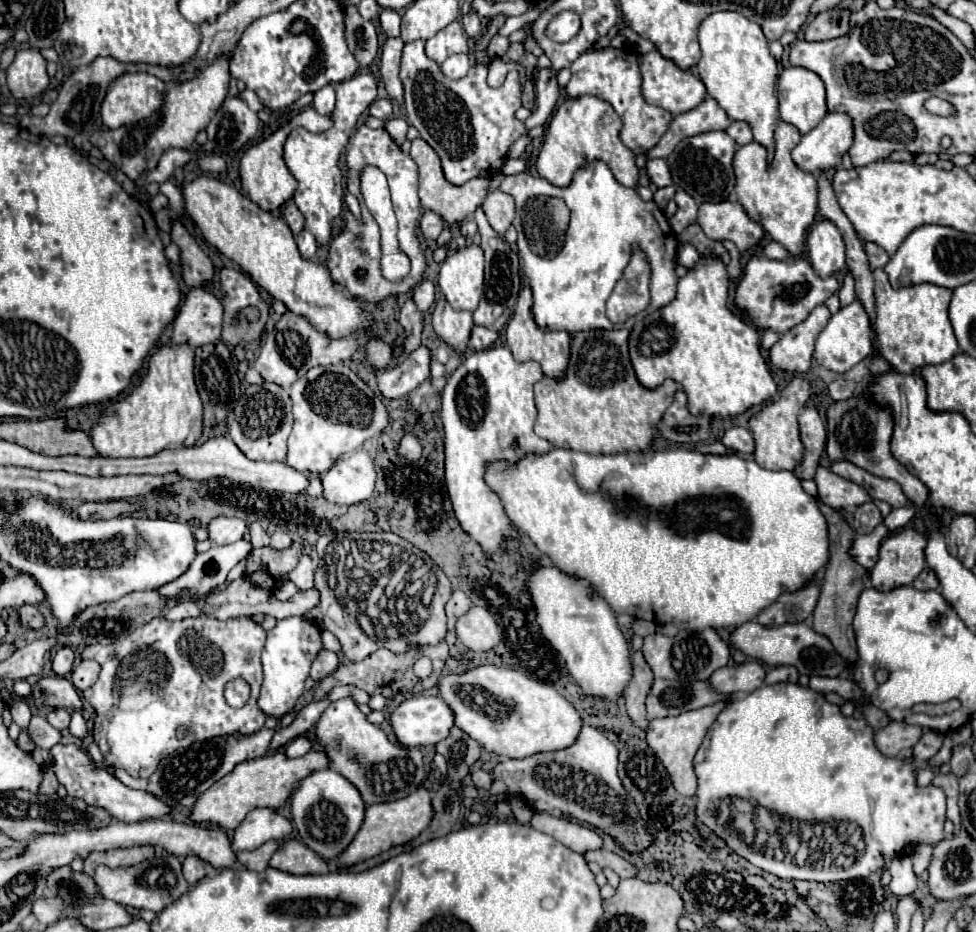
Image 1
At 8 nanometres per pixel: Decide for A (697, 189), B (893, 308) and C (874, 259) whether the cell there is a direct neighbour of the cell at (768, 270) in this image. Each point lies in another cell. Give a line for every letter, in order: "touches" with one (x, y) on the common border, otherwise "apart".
A: apart
B: apart
C: apart

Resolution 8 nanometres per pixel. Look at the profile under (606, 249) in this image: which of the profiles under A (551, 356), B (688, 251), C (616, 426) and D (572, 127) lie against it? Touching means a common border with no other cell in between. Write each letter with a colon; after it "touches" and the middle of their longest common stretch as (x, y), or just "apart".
A: touches (534, 316)
B: touches (676, 252)
C: touches (597, 328)
D: touches (583, 165)

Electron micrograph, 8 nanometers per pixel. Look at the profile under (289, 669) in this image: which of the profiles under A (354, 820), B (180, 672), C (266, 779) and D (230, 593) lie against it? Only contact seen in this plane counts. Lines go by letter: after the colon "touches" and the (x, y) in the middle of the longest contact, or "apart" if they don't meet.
A: apart
B: touches (262, 678)
C: apart
D: touches (289, 615)

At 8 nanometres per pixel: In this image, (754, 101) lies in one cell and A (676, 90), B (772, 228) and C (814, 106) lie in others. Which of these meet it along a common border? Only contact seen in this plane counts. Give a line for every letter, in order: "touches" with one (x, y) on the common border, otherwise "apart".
A: touches (702, 81)
B: touches (773, 142)
C: touches (776, 93)

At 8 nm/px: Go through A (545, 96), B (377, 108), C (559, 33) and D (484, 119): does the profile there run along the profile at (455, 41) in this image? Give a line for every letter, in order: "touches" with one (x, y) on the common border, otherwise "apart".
A: apart
B: apart
C: apart
D: touches (428, 56)

